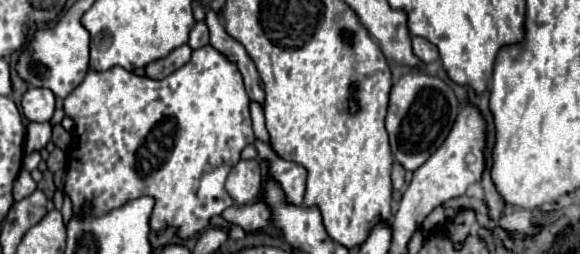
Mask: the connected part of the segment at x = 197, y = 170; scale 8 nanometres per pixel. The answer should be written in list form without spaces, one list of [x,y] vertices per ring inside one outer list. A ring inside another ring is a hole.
[[[211,44],[195,50],[193,56],[191,56],[191,60],[183,68],[175,70],[173,74],[169,74],[163,80],[153,80],[153,78],[147,78],[147,76],[137,76],[137,74],[133,74],[129,70],[123,70],[119,66],[115,66],[111,70],[105,70],[105,72],[89,70],[87,76],[85,76],[85,80],[65,98],[65,106],[63,106],[65,116],[69,116],[75,122],[73,142],[71,142],[69,150],[67,150],[67,182],[65,182],[65,194],[69,194],[69,198],[73,202],[73,210],[77,212],[81,208],[81,204],[91,202],[93,204],[93,214],[99,216],[105,210],[123,206],[125,202],[129,202],[133,198],[153,196],[155,198],[155,210],[153,210],[153,216],[151,216],[151,230],[157,232],[157,234],[161,234],[167,226],[177,226],[181,238],[193,238],[195,234],[199,234],[201,230],[205,230],[209,226],[211,216],[221,214],[225,208],[229,208],[233,204],[231,196],[225,190],[225,178],[231,172],[231,168],[239,162],[241,150],[247,144],[255,142],[253,128],[251,128],[249,102],[251,100],[249,100],[249,96],[245,92],[239,68],[225,54],[219,54],[219,50],[215,50]]]

